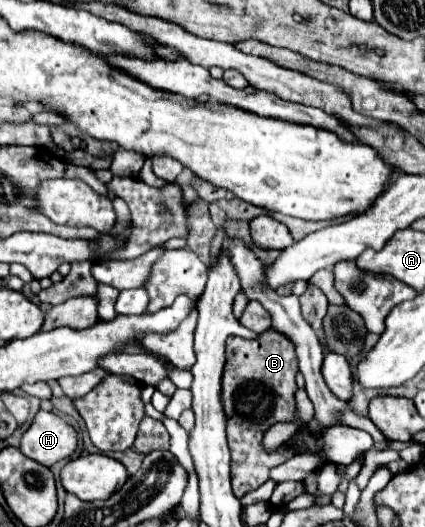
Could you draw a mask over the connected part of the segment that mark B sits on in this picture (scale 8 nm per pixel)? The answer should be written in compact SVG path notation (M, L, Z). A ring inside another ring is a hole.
M269 329L259 339L247 341L241 337L227 339L227 361L223 369L221 399L227 415L227 441L231 449L231 485L233 493L241 499L247 491L261 487L269 479L269 471L295 455L291 447L295 435L277 451L267 453L261 447L265 431L275 423L295 423L295 375L297 375L295 347L285 335Z

